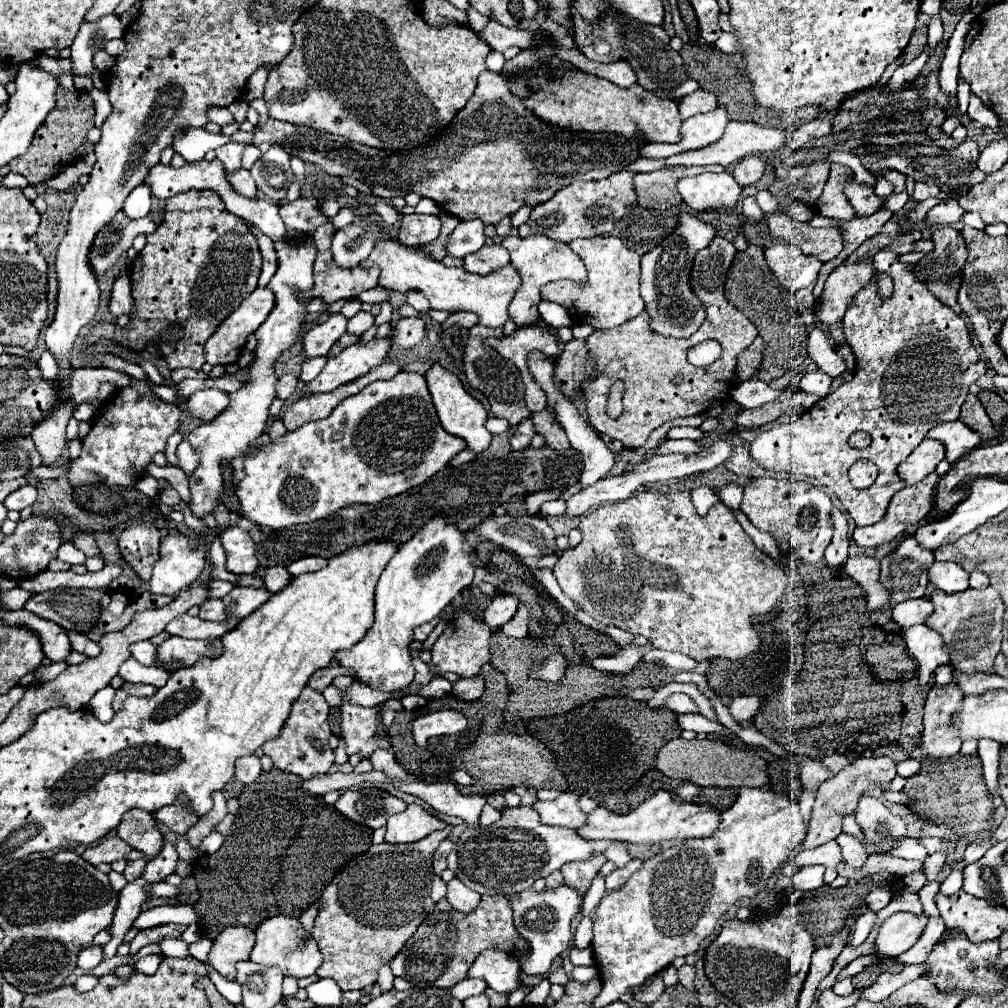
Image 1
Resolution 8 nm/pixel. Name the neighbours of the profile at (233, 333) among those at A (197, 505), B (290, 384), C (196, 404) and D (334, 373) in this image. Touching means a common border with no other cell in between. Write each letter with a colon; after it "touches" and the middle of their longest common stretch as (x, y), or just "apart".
A: touches (271, 310)
B: apart
C: apart
D: apart

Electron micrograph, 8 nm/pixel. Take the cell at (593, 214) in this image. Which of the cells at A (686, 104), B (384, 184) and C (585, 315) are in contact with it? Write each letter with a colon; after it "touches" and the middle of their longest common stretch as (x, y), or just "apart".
A: apart
B: touches (576, 179)
C: touches (588, 237)

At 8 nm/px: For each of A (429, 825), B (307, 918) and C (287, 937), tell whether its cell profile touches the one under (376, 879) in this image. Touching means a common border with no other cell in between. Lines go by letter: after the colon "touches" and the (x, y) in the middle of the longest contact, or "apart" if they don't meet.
A: touches (415, 841)
B: touches (315, 916)
C: touches (319, 950)

